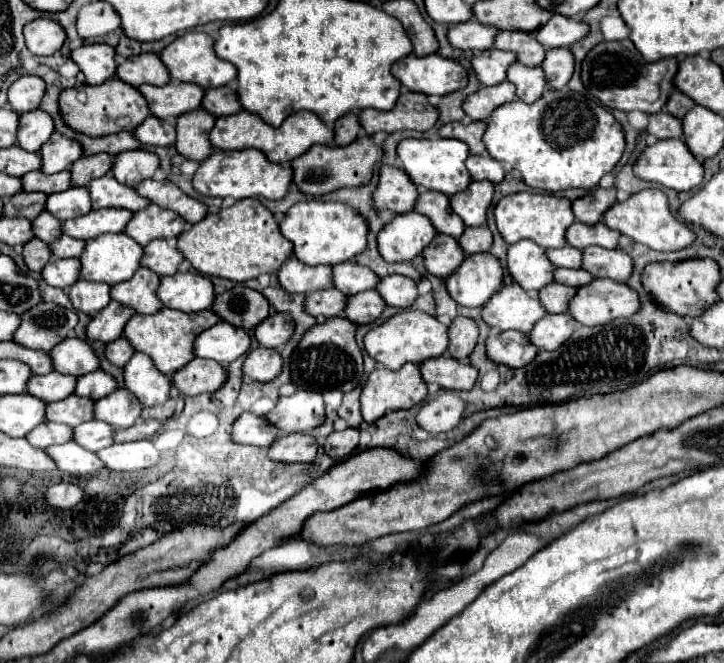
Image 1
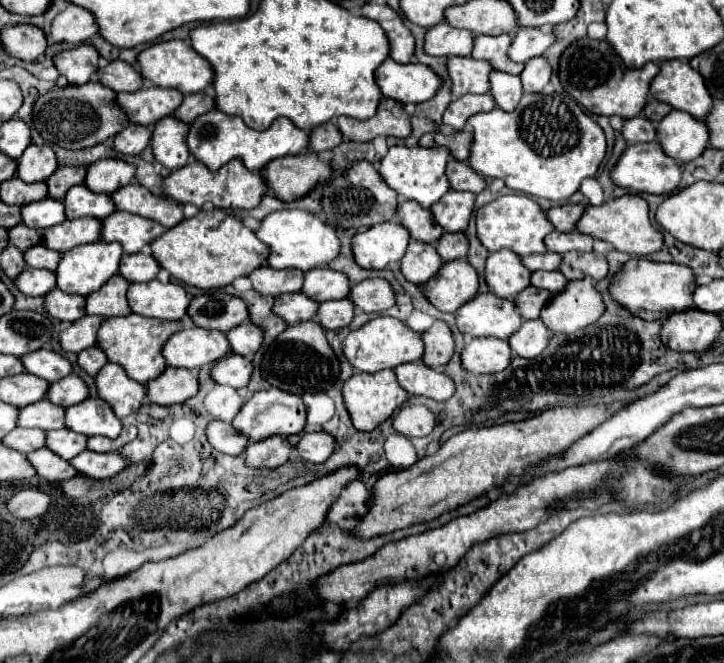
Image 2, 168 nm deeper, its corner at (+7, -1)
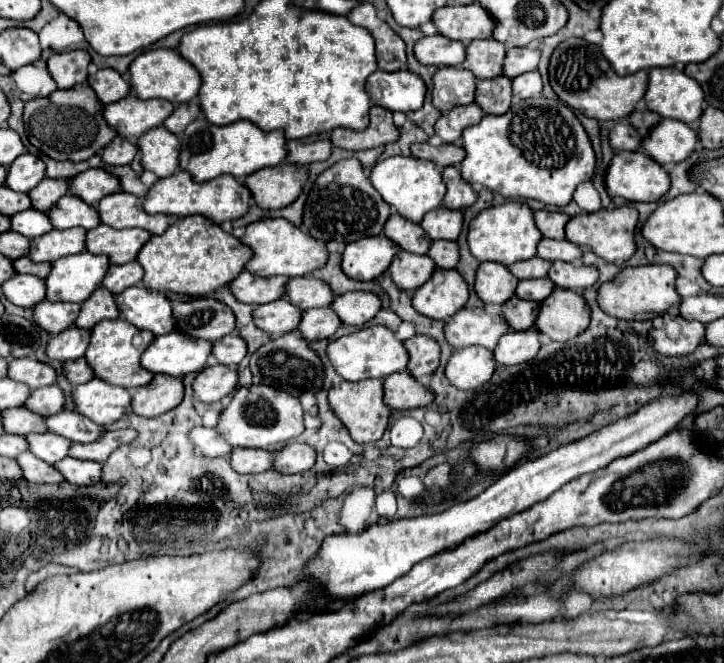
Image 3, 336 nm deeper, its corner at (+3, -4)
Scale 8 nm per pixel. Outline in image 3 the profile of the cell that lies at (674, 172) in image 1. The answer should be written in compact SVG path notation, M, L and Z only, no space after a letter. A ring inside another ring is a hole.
M616 152L606 174L606 190L630 202L654 202L670 190L670 174L644 152Z

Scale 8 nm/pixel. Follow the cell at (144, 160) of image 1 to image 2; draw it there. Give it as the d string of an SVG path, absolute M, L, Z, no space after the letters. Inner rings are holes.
M102 159L88 167L84 183L94 193L114 193L134 179L134 165L122 159Z

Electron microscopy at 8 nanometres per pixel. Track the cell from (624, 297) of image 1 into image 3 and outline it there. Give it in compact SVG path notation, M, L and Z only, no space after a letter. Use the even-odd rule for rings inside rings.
M566 288L554 292L542 302L536 328L558 342L568 342L582 334L590 324L590 310L582 294Z

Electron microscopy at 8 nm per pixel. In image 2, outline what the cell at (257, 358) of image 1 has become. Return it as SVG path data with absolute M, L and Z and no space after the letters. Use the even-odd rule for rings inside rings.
M228 353L222 361L216 361L210 371L210 377L218 385L228 385L234 389L246 387L250 381L250 375L252 375L252 361L236 353Z

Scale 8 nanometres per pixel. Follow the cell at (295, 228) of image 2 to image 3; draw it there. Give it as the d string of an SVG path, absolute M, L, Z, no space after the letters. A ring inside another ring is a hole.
M266 218L250 224L242 242L252 248L254 256L246 264L246 270L256 276L306 276L316 268L322 268L328 262L328 248L324 240L316 240L310 232L298 228L286 218Z

